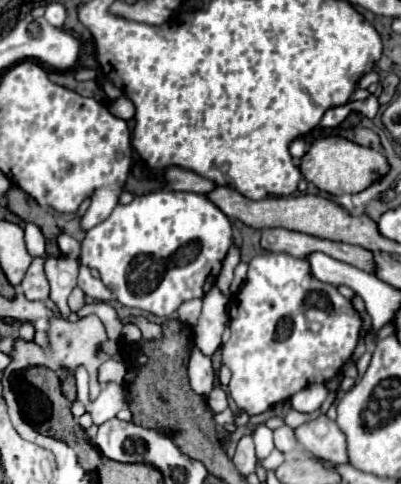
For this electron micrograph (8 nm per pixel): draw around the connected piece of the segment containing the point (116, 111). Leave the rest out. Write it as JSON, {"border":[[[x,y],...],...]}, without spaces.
{"border":[[[120,96],[120,98],[112,104],[110,110],[112,110],[114,116],[118,116],[118,118],[122,118],[122,120],[130,120],[130,118],[134,118],[134,112],[136,112],[132,100],[128,100],[126,96]]]}

